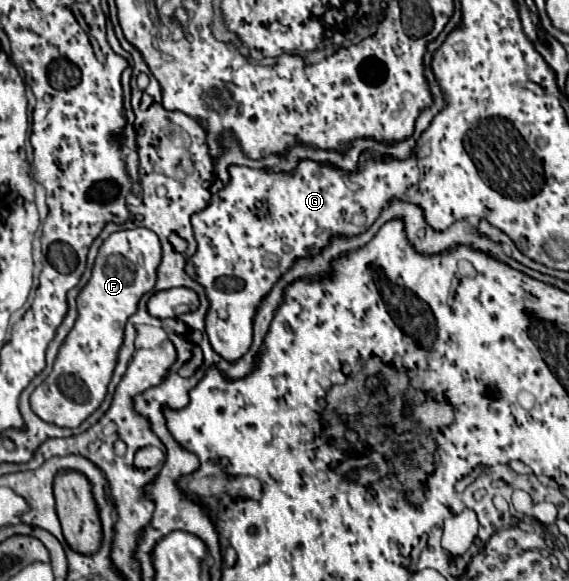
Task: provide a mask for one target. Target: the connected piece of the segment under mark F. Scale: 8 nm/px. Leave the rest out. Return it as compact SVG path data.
M147 227L121 229L103 241L91 279L77 295L77 321L59 347L53 371L31 393L35 415L47 423L75 429L101 405L117 363L125 321L137 311L141 295L155 287L157 263L161 263L159 237Z

